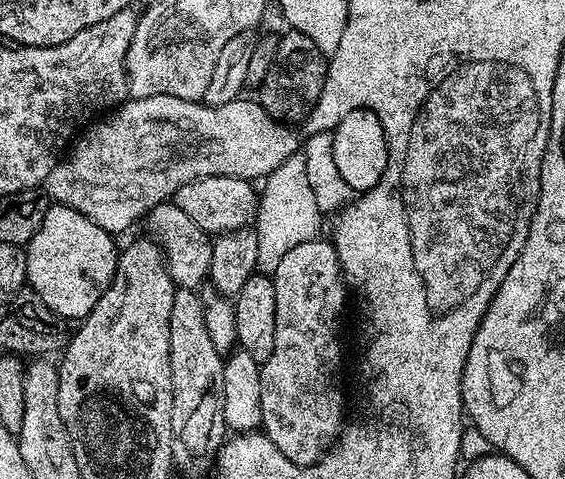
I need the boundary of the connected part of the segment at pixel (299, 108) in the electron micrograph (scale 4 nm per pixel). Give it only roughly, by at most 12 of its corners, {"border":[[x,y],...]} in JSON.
{"border":[[279,36],[257,103],[302,121],[319,103],[327,60],[313,38]]}

